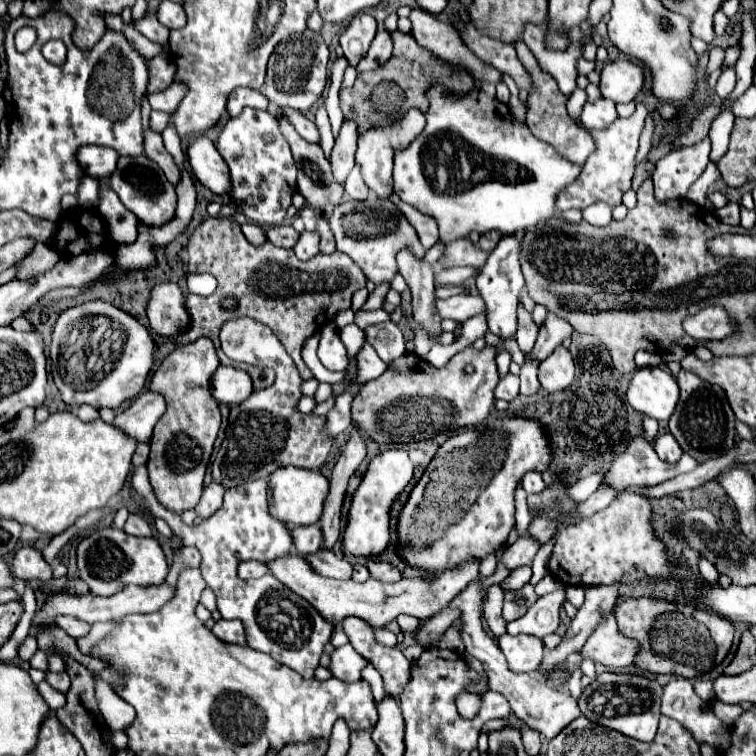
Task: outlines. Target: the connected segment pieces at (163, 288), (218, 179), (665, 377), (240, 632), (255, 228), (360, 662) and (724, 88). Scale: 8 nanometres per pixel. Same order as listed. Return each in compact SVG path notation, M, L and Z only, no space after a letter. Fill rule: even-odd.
M159 283L151 289L147 303L151 329L161 337L177 337L189 325L185 297L177 283Z
M205 135L197 137L187 149L189 165L201 185L217 195L231 193L231 175L225 159L219 155L213 141Z
M659 367L637 369L627 391L627 399L641 415L657 421L669 419L679 401L679 385L675 377Z
M219 619L215 623L215 627L211 629L213 635L225 643L233 643L233 645L245 645L247 639L245 639L245 629L243 629L243 623L233 619L233 621L225 621L225 619Z
M243 223L243 235L245 235L247 241L253 243L253 245L261 245L261 243L267 241L267 239L265 239L265 231L263 231L259 225L255 225L255 223Z
M343 645L343 647L337 647L333 653L331 653L331 663L329 663L329 671L333 677L345 681L345 683L351 683L351 681L357 681L361 679L361 669L367 665L367 661L357 653L353 651L353 647Z
M725 69L715 85L715 95L717 93L731 93L735 87L735 71L733 69ZM719 89L719 91L717 91Z

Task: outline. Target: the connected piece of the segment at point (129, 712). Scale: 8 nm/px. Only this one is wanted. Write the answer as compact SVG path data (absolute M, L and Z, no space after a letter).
M97 683L97 701L101 715L111 731L123 731L133 723L135 709L127 701L123 701L111 687L105 687L105 683Z

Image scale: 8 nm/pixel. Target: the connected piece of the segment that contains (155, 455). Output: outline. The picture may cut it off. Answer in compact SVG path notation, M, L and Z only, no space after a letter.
M201 337L185 347L175 349L163 363L161 367L155 371L149 389L157 391L161 395L165 395L167 399L167 411L165 415L157 421L155 429L153 429L153 437L151 437L151 455L149 455L149 479L153 485L153 491L157 495L157 501L161 505L165 505L171 511L181 513L183 509L193 509L201 497L203 491L203 477L205 477L205 469L209 463L209 455L213 451L213 443L221 425L221 413L219 413L219 403L213 399L211 391L209 391L209 381L215 373L215 369L219 367L219 359L215 355L215 347L209 339Z

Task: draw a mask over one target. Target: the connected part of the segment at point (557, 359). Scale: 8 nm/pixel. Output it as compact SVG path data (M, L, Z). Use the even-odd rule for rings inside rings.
M559 345L547 359L539 363L539 383L547 393L557 393L569 387L575 375L571 353Z

